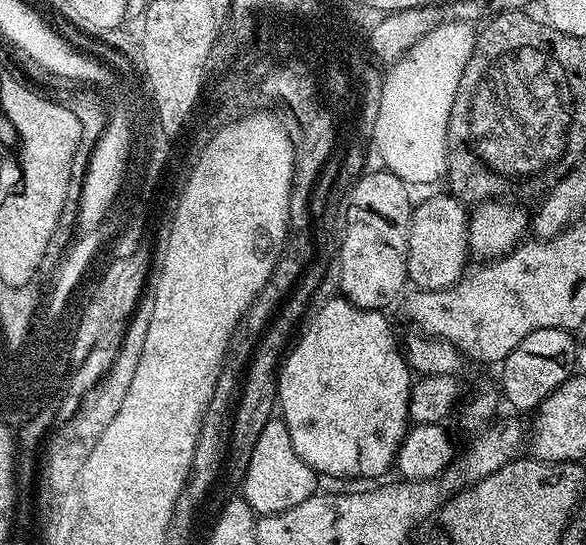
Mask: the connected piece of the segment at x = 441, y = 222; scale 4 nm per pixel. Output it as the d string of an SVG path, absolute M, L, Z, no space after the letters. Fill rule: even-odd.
M451 194L432 196L415 205L408 227L408 279L425 292L446 290L458 283L469 267L469 213L465 205ZM465 208L465 212L464 212ZM465 267L465 268L464 268Z

